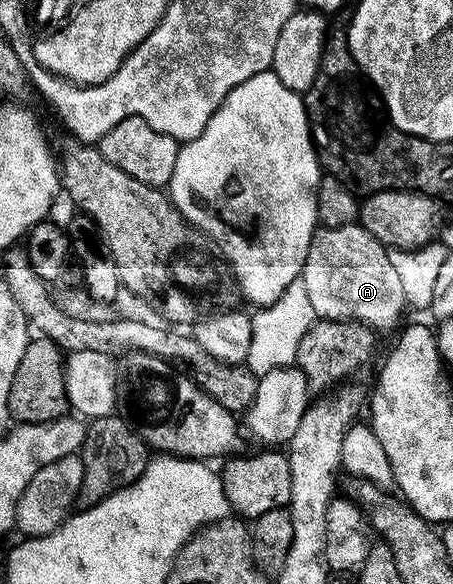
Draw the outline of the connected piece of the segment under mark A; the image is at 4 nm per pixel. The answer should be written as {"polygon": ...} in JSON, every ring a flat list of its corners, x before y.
{"polygon":[[359,223,329,229,318,228,311,239,311,247,307,251,305,266,299,278,307,287,307,296,311,298,314,314,318,318,326,317,329,321,362,321,365,324,362,326,373,331,396,330,401,308,406,308,407,302,405,282,399,275,398,266,389,256,391,253,387,246,379,243,379,239,375,239,375,235,371,235]]}

